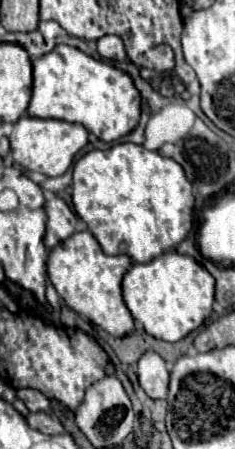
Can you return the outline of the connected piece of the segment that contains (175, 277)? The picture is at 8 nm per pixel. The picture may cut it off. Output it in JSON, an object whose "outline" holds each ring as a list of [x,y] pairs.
{"outline":[[[164,253],[150,263],[134,263],[122,281],[124,303],[138,323],[156,339],[180,341],[198,329],[212,313],[214,279],[190,255]]]}

